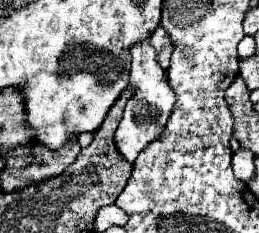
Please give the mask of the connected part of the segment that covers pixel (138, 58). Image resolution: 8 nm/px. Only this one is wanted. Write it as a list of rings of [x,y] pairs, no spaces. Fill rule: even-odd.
[[[142,42],[142,44],[134,44],[130,48],[132,54],[132,70],[130,70],[130,86],[134,88],[134,94],[130,96],[126,108],[124,108],[124,116],[120,120],[120,126],[114,134],[114,144],[118,148],[118,152],[122,154],[122,158],[126,158],[128,162],[134,162],[136,156],[156,138],[162,136],[166,122],[174,110],[176,104],[176,94],[170,88],[168,80],[166,80],[166,72],[164,68],[160,68],[158,64],[158,56],[154,52],[154,48],[150,46],[150,42]]]

